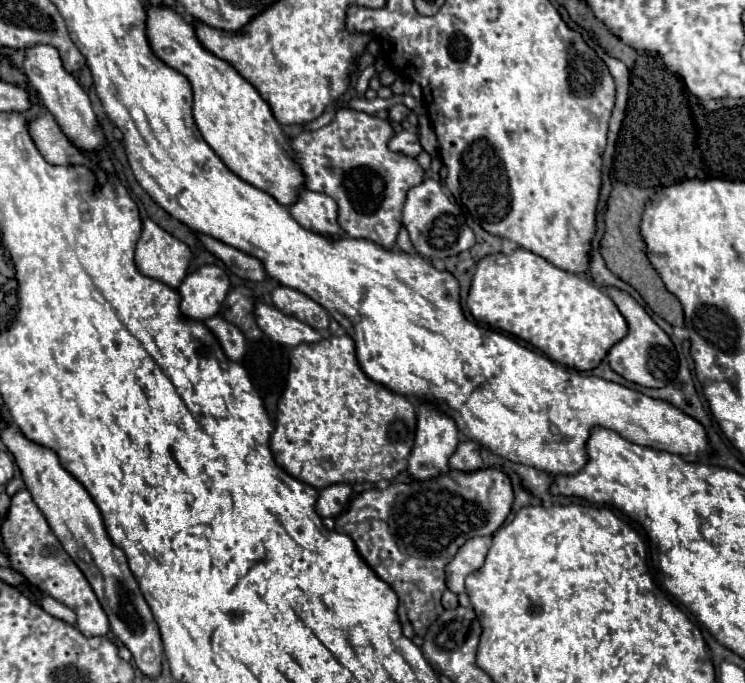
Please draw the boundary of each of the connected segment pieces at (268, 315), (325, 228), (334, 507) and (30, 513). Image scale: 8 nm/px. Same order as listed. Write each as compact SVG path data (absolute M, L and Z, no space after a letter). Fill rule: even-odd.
M263 302L255 304L253 316L257 320L257 326L269 336L271 342L283 344L283 346L297 346L303 342L319 342L321 334L313 330L311 326L299 322L293 316L287 316L279 312L273 306L267 306Z
M301 190L297 194L297 200L289 206L289 212L307 230L325 236L339 236L337 204L331 196L323 192Z
M333 484L319 492L317 498L317 514L321 518L339 516L347 510L351 501L351 486L349 484Z
M19 490L11 498L9 512L1 524L1 536L7 548L11 568L21 572L28 582L53 596L57 602L65 604L67 608L73 608L77 614L77 628L79 632L83 632L83 636L105 636L109 632L107 614L103 612L93 588L89 586L87 578L77 568L77 564L63 550L61 542L49 528L45 516L33 502L29 490Z

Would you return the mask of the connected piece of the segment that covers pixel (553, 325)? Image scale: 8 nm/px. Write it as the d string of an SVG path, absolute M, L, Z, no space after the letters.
M523 248L513 250L513 254L489 254L479 260L467 298L467 308L477 322L489 324L495 330L523 340L547 358L577 372L589 372L597 368L599 362L607 356L609 348L627 334L625 318L601 288L597 288L591 280L561 270L549 264L545 258Z

